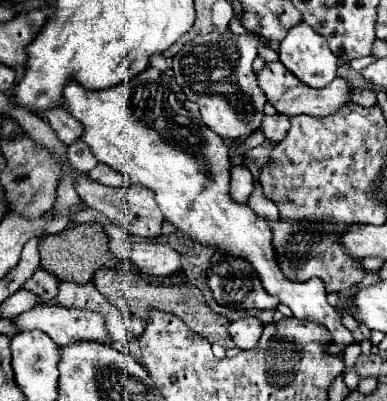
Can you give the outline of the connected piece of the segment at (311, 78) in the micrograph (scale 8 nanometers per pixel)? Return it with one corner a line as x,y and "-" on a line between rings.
298,23
280,43
280,63
308,87
326,87
336,77
338,57
310,25

